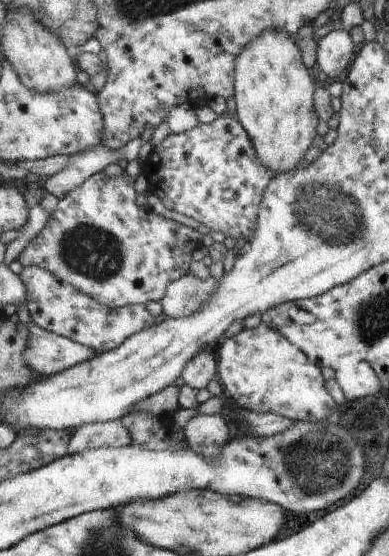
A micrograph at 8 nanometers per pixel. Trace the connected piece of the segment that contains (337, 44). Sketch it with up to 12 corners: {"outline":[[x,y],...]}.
{"outline":[[344,30],[317,40],[315,63],[329,81],[341,78],[354,46]]}

